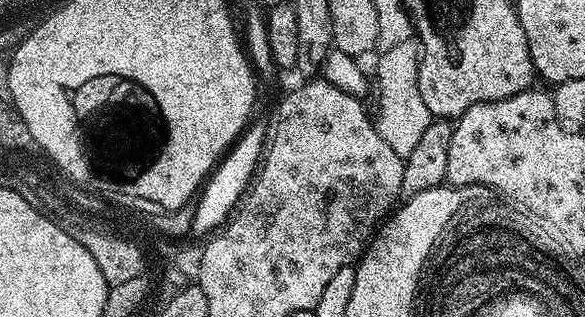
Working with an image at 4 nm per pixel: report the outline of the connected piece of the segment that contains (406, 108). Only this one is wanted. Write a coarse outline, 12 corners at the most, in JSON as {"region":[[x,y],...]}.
{"region":[[420,46],[380,53],[378,135],[406,158],[434,120],[418,92]]}

